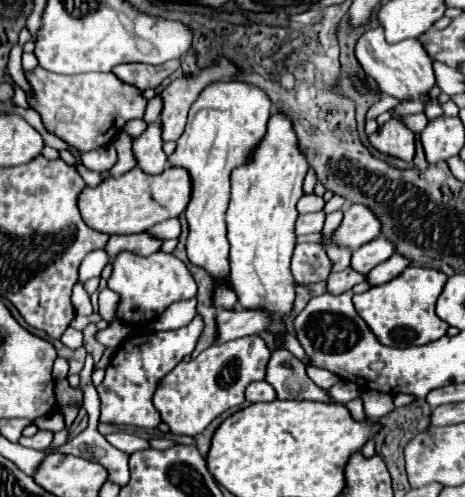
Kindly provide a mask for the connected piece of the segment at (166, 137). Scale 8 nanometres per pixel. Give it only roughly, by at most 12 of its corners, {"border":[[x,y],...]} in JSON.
{"border":[[220,59],[162,93],[162,141],[176,141],[200,91],[236,69]]}

